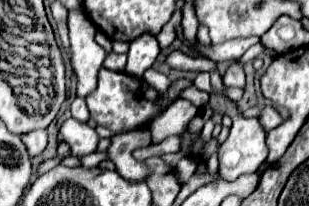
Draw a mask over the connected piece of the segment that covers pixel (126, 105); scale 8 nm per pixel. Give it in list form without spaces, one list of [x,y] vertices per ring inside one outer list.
[[[102,67],[100,73],[98,73],[98,87],[86,97],[86,103],[88,103],[92,119],[98,125],[108,127],[114,133],[126,133],[126,131],[132,131],[132,129],[140,127],[140,125],[156,119],[160,115],[160,111],[162,111],[162,105],[166,101],[176,99],[178,91],[182,91],[188,85],[192,85],[192,83],[186,81],[186,79],[178,79],[178,81],[174,81],[170,85],[166,95],[160,95],[144,79],[132,79],[132,75],[108,71],[108,69]]]

